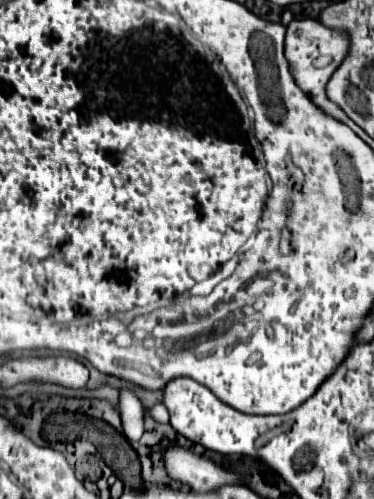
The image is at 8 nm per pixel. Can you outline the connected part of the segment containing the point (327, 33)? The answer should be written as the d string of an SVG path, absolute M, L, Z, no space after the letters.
M301 19L301 21L291 21L287 27L287 37L285 37L285 57L291 63L291 71L293 77L297 79L297 85L313 99L313 103L317 107L321 107L325 113L333 115L335 119L343 121L349 119L339 105L335 105L333 101L327 99L325 95L325 85L331 79L331 75L335 73L335 69L345 61L349 53L349 35L345 31L339 29L331 29L327 25L323 25L317 19Z

